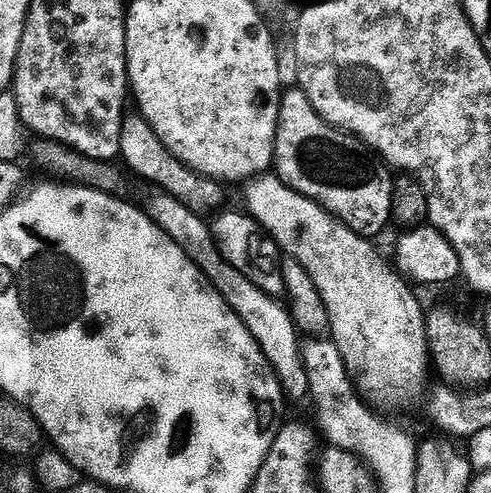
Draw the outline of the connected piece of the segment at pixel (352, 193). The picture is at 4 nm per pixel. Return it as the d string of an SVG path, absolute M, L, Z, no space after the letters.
M300 88L286 89L282 93L277 135L273 141L273 160L277 177L283 179L304 198L318 202L324 210L334 214L344 226L370 240L377 240L377 237L391 226L393 216L391 196L395 174L389 163L380 153L376 154L377 152L364 140L344 130L335 130L328 122L323 121L319 112L315 112L311 100L307 100Z

